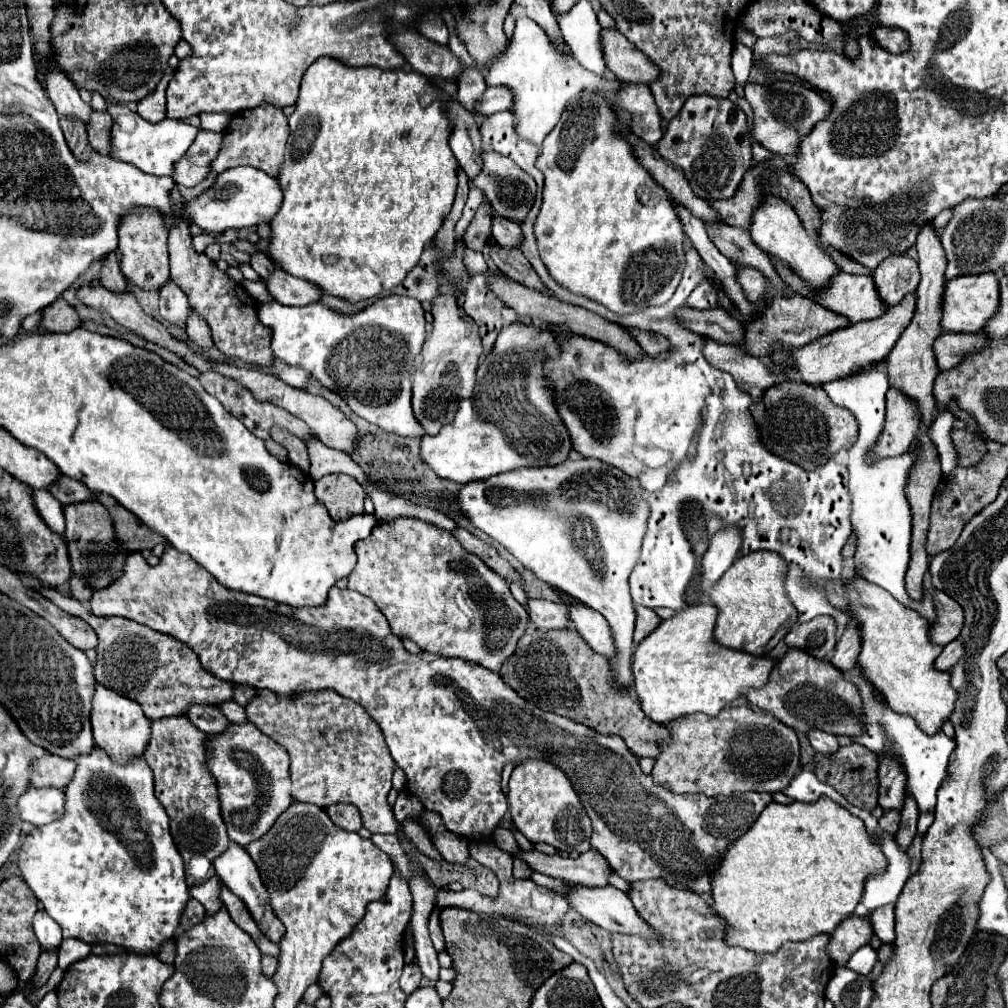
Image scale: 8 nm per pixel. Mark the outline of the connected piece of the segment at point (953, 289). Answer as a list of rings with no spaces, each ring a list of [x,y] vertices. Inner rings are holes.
[[[979,274],[979,276],[959,276],[953,280],[945,282],[945,292],[943,292],[943,318],[941,318],[941,328],[945,332],[979,332],[983,330],[987,318],[995,314],[999,306],[999,280],[995,274]]]

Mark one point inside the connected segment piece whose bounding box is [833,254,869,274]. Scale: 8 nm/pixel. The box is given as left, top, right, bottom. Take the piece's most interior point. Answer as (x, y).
(845, 264)

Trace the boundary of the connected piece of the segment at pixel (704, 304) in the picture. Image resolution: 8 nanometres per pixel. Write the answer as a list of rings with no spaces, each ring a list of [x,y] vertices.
[[[709,280],[699,282],[699,286],[687,298],[687,306],[697,308],[697,310],[707,310],[711,306],[717,306],[717,290],[711,286]]]

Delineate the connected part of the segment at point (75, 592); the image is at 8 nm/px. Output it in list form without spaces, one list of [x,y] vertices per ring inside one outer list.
[[[73,576],[73,578],[71,578],[71,582],[69,582],[69,592],[71,592],[71,596],[77,598],[77,600],[89,600],[91,594],[93,594],[91,586],[89,586],[83,578],[79,578],[79,576]]]

